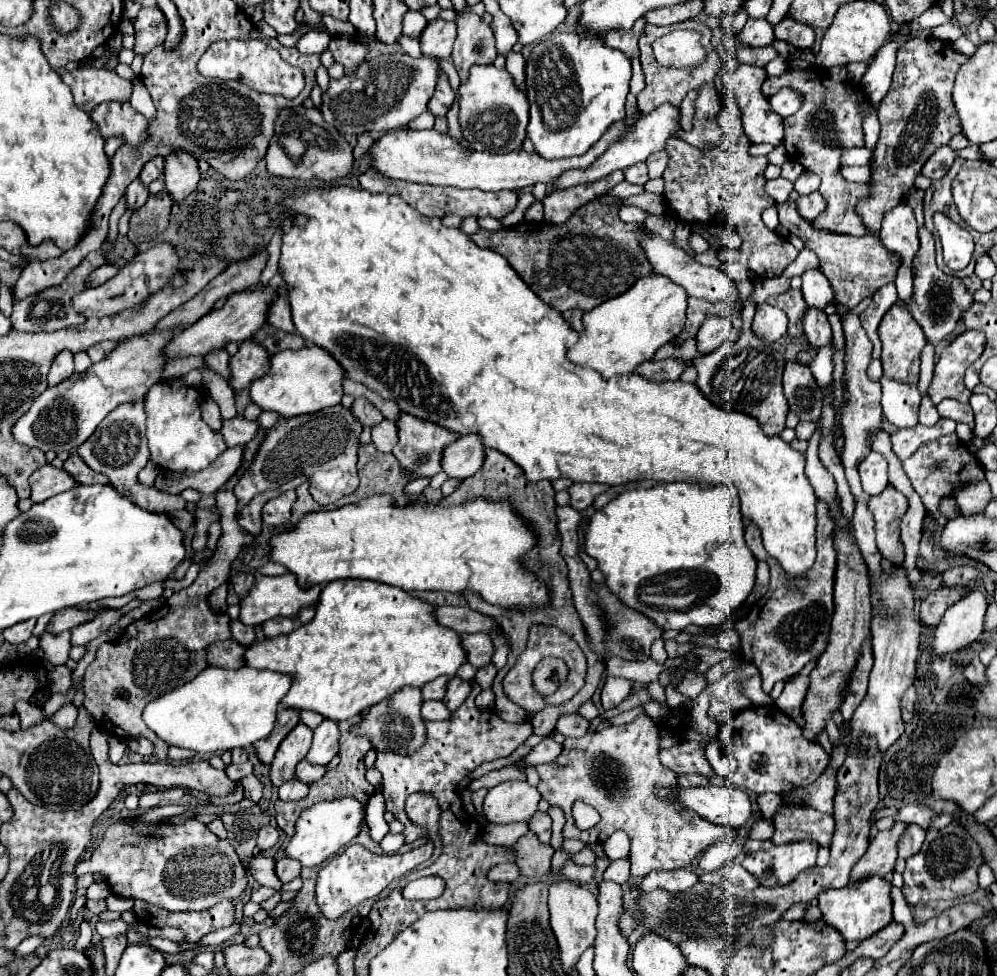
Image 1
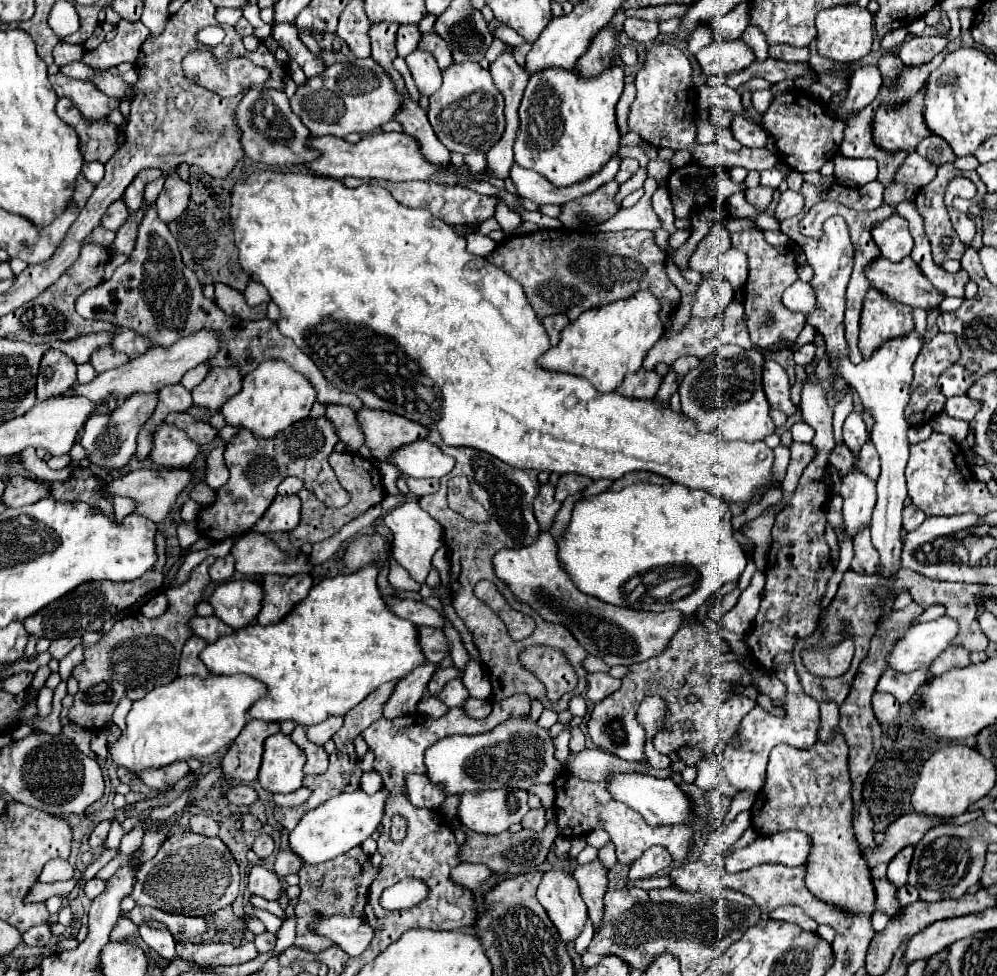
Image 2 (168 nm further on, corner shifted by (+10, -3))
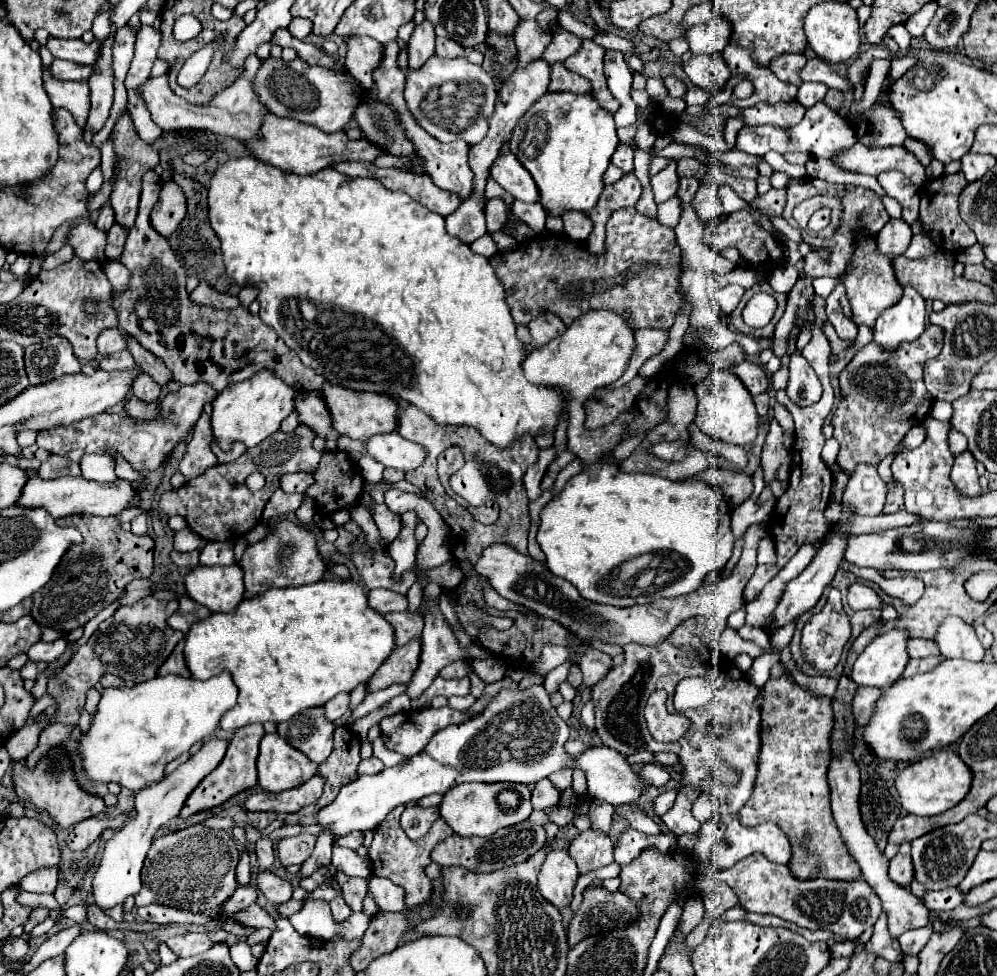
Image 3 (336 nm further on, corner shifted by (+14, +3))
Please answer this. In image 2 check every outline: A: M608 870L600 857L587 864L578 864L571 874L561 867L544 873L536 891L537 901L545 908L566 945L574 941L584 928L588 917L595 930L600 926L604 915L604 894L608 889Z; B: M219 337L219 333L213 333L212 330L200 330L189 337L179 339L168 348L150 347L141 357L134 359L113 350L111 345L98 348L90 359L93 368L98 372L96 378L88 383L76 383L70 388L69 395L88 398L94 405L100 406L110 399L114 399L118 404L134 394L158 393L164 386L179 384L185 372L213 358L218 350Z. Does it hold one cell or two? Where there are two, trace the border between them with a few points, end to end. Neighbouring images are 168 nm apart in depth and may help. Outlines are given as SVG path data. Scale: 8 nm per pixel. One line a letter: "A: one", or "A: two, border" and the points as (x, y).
A: two, border (572, 874), (577, 883), (580, 897), (586, 906), (588, 916)
B: two, border (130, 360), (122, 365), (98, 373)

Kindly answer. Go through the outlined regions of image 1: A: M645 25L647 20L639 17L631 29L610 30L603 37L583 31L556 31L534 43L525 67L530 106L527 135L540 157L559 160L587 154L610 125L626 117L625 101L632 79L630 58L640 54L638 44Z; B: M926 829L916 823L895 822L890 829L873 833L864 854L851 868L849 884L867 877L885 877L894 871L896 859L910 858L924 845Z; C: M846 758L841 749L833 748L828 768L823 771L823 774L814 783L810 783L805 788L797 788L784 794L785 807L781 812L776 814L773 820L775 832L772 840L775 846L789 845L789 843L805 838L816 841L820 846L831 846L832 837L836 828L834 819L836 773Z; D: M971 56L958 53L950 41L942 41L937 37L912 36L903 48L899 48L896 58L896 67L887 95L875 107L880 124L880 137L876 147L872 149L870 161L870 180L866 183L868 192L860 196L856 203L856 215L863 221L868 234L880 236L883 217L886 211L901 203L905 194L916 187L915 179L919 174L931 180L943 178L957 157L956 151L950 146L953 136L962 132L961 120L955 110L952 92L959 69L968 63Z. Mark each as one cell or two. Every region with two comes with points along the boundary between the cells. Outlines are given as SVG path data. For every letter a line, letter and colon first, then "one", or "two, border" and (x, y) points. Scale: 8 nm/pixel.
A: two, border (603, 37), (607, 45), (620, 50), (629, 58)
B: two, border (907, 824), (897, 841), (898, 857)
C: two, border (785, 801), (800, 801), (807, 806), (833, 816)
D: two, border (949, 144), (942, 145), (922, 165), (920, 173)

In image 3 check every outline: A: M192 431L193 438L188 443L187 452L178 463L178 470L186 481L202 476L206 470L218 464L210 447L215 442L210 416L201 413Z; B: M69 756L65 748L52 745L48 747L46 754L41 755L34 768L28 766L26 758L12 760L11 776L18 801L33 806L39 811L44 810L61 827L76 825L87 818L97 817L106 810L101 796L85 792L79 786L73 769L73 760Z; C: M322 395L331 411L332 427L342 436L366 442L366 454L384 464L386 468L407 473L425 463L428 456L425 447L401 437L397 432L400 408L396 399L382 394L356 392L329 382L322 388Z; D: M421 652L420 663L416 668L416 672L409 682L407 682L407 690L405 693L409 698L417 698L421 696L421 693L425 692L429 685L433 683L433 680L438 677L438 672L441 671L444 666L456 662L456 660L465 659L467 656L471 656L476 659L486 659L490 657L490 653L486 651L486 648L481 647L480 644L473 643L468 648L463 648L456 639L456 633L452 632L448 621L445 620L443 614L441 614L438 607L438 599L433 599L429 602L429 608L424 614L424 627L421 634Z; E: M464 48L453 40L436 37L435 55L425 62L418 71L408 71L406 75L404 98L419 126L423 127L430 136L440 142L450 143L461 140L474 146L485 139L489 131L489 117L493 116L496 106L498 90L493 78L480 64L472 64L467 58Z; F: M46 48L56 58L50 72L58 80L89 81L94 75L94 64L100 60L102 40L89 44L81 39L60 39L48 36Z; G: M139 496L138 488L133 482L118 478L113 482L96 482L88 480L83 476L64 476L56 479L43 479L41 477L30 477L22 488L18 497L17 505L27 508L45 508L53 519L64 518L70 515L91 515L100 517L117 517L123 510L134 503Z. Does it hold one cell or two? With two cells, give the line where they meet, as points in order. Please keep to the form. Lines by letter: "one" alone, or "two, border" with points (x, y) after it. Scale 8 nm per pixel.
A: one
B: one
C: two, border (396, 432), (375, 434), (365, 441)
D: one
E: two, border (435, 55), (443, 58), (464, 55)
F: two, border (56, 59), (62, 58), (93, 65)
G: one

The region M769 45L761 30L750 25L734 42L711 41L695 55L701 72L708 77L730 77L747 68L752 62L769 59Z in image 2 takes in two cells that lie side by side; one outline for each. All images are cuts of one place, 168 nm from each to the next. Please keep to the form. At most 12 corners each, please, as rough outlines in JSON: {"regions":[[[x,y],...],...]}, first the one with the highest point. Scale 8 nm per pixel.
{"regions":[[[750,25],[740,39],[754,61],[769,59],[769,45],[761,30]],[[711,41],[695,55],[708,77],[730,77],[754,62],[749,46]]]}

